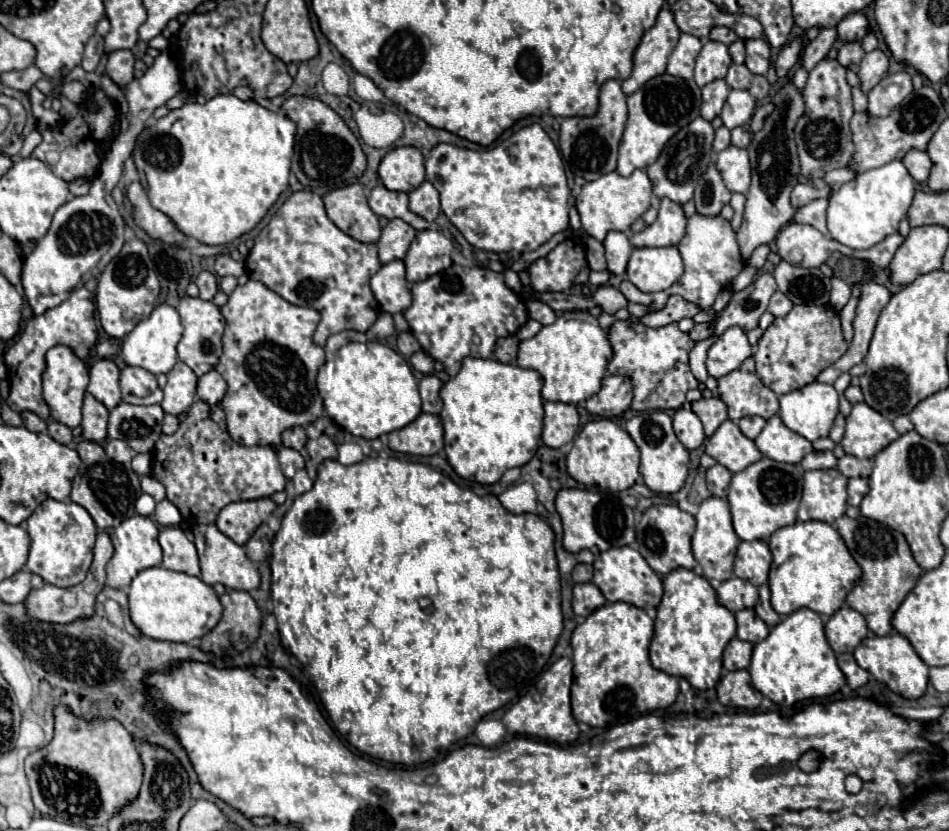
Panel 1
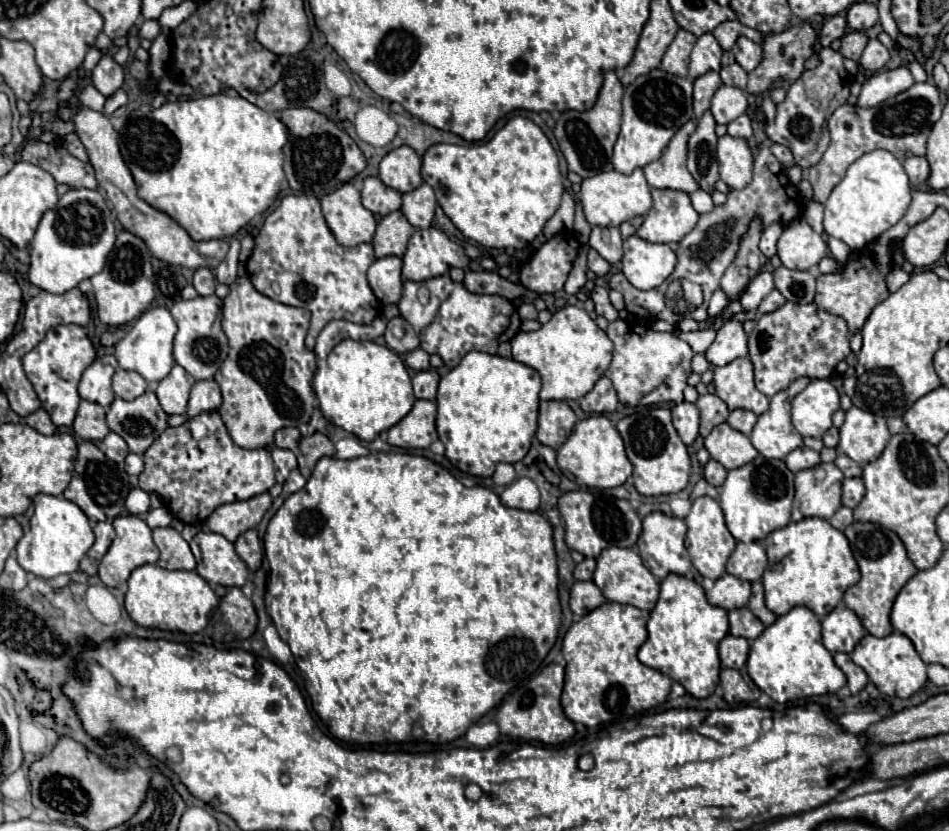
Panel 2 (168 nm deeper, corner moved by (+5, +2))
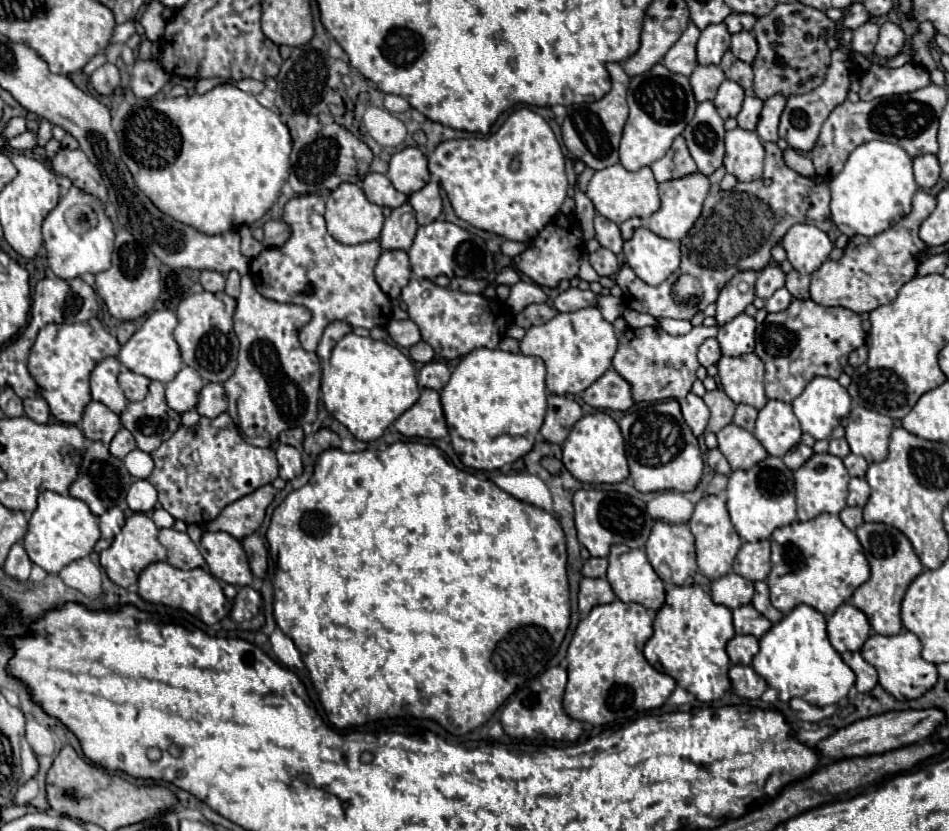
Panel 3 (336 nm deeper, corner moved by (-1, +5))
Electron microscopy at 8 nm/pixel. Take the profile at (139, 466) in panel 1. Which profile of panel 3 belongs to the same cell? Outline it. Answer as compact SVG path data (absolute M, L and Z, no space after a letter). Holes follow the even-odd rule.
M133 450L125 456L125 468L129 470L129 474L133 474L135 478L147 478L153 472L153 458L151 454L143 452L143 450Z

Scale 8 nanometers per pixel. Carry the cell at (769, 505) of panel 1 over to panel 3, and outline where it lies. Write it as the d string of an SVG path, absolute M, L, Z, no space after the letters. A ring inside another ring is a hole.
M767 456L761 464L753 466L751 470L731 472L727 484L727 510L743 542L771 538L775 528L793 524L797 520L793 472L783 464L781 458L773 456Z

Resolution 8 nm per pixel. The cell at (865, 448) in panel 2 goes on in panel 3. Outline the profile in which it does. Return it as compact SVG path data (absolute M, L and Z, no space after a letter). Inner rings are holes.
M853 408L845 438L853 454L863 456L867 462L881 462L887 458L891 430L893 420L889 416L867 408Z

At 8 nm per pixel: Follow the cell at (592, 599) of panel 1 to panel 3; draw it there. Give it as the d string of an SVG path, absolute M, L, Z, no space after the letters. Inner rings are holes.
M583 578L579 584L579 610L589 612L593 606L599 604L609 604L617 596L611 590L609 582L603 578Z

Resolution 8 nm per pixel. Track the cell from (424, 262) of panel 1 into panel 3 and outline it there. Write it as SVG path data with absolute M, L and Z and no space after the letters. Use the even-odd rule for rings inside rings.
M435 220L431 224L419 226L413 246L407 254L411 260L411 270L417 278L431 280L437 278L439 274L445 274L449 278L465 276L475 280L491 280L493 276L493 256L491 252L487 252L485 240L445 220Z

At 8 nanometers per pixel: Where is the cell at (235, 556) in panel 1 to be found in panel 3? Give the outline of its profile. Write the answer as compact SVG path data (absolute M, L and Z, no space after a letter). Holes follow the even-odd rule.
M205 532L199 542L209 572L233 586L249 586L253 574L249 570L249 558L237 538L227 532Z

